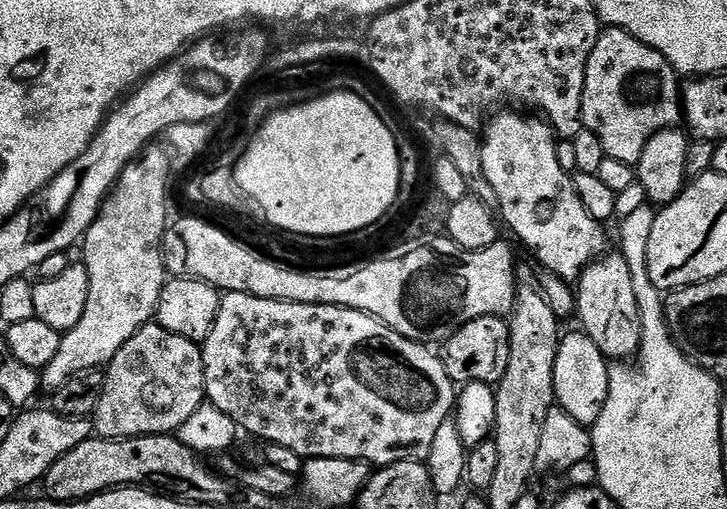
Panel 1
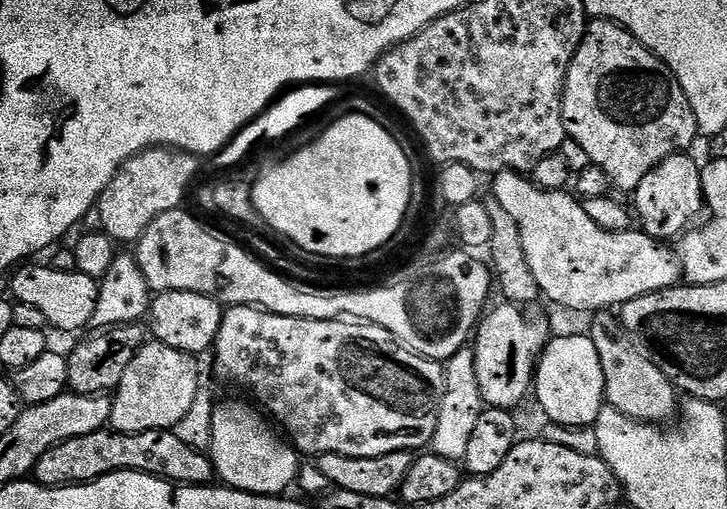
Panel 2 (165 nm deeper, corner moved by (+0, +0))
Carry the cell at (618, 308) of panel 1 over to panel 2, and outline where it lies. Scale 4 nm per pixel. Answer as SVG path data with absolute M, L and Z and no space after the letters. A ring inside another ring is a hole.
M601 310L591 320L590 335L594 346L598 346L598 362L602 362L604 375L604 394L610 407L631 420L639 420L641 424L660 426L668 422L663 420L668 420L671 416L673 419L678 412L676 385L628 339L619 319L611 311Z

